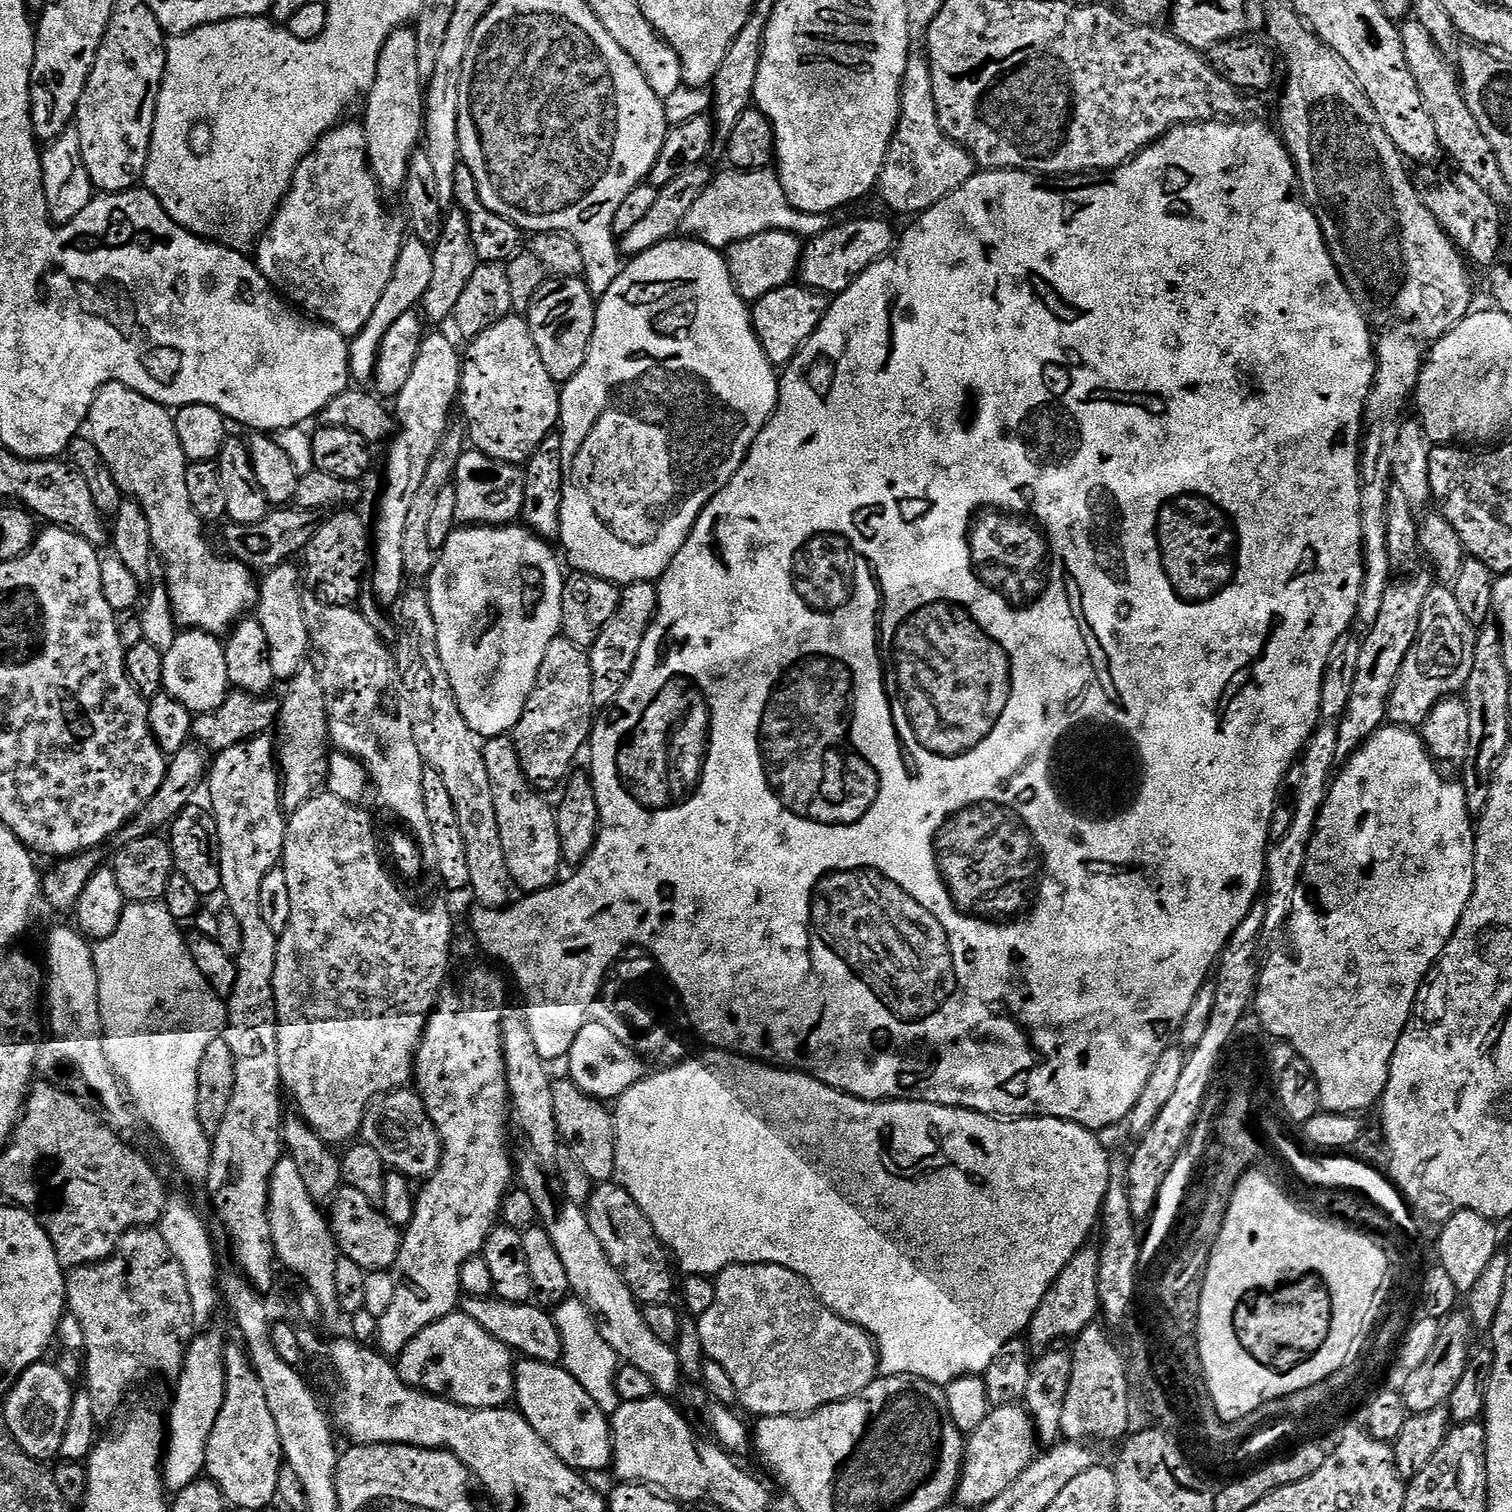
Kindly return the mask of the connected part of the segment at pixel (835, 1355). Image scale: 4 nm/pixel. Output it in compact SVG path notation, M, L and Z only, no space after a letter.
M731 1264L721 1270L715 1277L715 1281L716 1297L714 1302L710 1306L710 1310L706 1310L698 1317L704 1355L709 1361L717 1360L721 1364L719 1367L722 1372L729 1376L736 1388L736 1396L739 1402L741 1400L750 1411L756 1412L757 1417L788 1416L812 1412L815 1408L821 1408L826 1404L832 1404L838 1400L848 1400L849 1397L856 1396L872 1380L877 1379L880 1372L880 1358L876 1351L875 1340L869 1336L865 1328L861 1328L859 1324L852 1324L845 1316L841 1316L835 1308L825 1303L821 1293L794 1270L778 1264Z

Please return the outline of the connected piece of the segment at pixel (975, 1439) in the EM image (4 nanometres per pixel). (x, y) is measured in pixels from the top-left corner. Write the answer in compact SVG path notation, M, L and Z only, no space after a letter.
M1023 1403L998 1405L986 1414L982 1426L967 1437L964 1468L960 1472L959 1503L979 1509L996 1499L1038 1456L1038 1437L1032 1414Z

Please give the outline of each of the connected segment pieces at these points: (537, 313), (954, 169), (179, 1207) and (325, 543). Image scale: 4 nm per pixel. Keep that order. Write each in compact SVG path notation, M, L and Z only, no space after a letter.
M580 276L545 279L538 294L534 294L528 304L526 319L534 338L534 346L538 346L538 354L546 370L557 382L571 381L572 376L582 370L582 362L586 362L586 354L594 334L596 305L597 301L587 288L587 282Z
M913 59L900 87L900 121L880 171L878 191L881 198L896 212L919 214L975 176L978 171L975 162L973 153L948 136L940 124L929 61Z
M184 1200L181 1204L169 1203L158 1227L162 1238L166 1238L169 1243L170 1250L174 1250L174 1256L182 1262L182 1270L186 1270L186 1284L190 1286L190 1302L194 1305L196 1327L207 1329L215 1321L212 1319L216 1316L216 1307L222 1304L222 1277L216 1265L216 1248L212 1245L208 1224L196 1213L195 1206Z
M348 510L333 511L336 513L329 520L324 518L316 524L316 532L303 548L302 558L307 587L309 584L321 601L351 605L361 599L360 587L363 584L365 587L366 573L370 568L370 528L364 525L358 513L344 511Z

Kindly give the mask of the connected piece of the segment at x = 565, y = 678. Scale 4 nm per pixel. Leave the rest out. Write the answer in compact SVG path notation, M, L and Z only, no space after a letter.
M563 634L556 636L554 642L550 642L550 650L546 650L546 658L542 658L542 666L538 670L534 690L526 702L526 710L522 710L522 718L510 733L514 746L518 750L518 762L533 785L556 783L559 785L573 771L572 763L575 762L576 755L583 748L585 751L589 743L597 708L594 702L594 686L588 652L581 645L575 644L569 636Z

